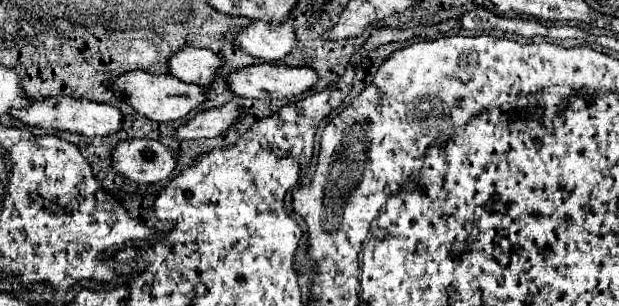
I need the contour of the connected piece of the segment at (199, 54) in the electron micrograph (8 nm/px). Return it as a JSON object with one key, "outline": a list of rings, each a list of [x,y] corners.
{"outline":[[[185,48],[167,60],[169,72],[173,76],[197,86],[209,86],[221,64],[223,62],[219,56],[203,48]]]}

